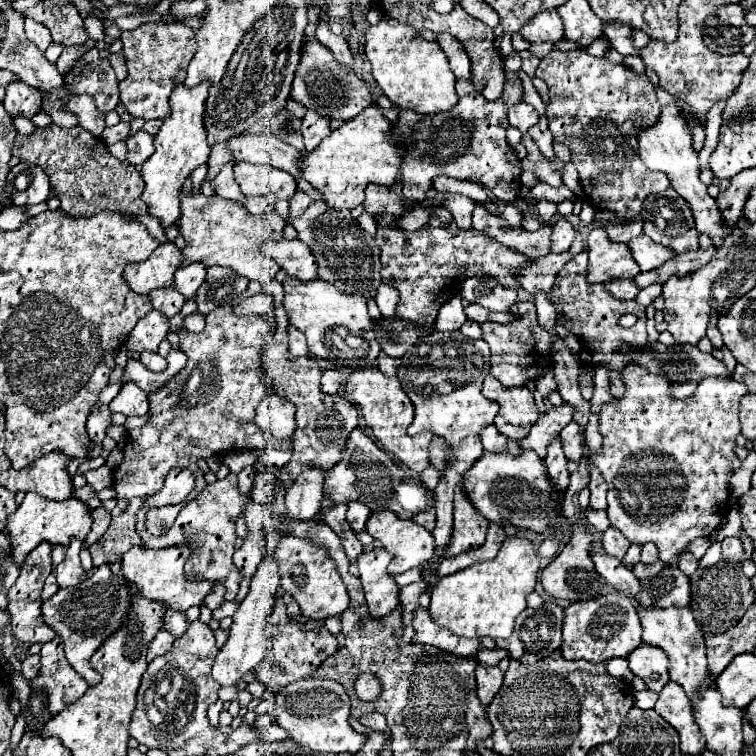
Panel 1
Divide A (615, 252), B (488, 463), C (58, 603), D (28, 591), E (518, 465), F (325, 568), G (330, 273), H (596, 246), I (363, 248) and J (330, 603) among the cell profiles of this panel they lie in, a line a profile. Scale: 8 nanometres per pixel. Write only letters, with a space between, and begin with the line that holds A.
A H
B E
C
D
F J
G I

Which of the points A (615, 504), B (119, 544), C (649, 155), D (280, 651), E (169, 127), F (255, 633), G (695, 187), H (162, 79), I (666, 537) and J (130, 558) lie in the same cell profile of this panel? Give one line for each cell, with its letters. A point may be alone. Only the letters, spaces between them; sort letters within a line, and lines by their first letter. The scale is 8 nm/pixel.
A I
B
C G
D
E
F
H
J

